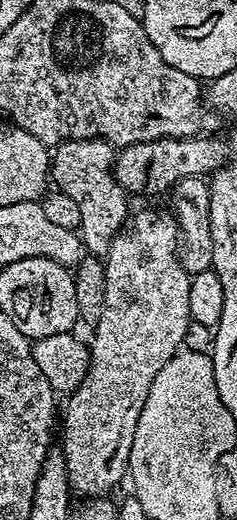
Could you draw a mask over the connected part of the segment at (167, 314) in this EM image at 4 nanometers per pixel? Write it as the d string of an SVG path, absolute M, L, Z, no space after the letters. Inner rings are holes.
M143 209L139 214L130 218L129 224L119 230L119 234L111 241L111 245L105 254L103 270L105 271L105 307L101 307L101 319L93 327L95 338L90 338L89 348L91 350L91 366L81 384L66 398L67 414L62 414L61 429L63 425L63 445L61 451L65 455L67 474L72 490L80 498L94 499L110 494L114 485L119 485L128 476L129 455L133 451L133 431L137 431L137 419L141 419L141 411L145 407L145 399L149 395L149 387L153 387L153 379L157 379L157 371L169 363L174 353L180 352L183 340L185 339L186 328L191 323L191 312L189 311L189 283L191 274L185 271L185 267L179 261L179 247L181 238L179 226L176 225L174 216L170 212L162 213L159 209Z

